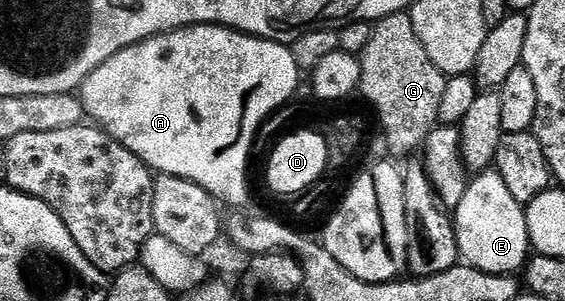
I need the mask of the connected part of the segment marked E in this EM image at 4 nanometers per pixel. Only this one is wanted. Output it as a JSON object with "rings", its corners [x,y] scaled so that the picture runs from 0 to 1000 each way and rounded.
{"rings":[[[876,561],[846,571],[828,605],[827,635],[802,721],[809,817],[821,877],[858,910],[904,914],[917,904],[915,894],[924,897],[940,841],[927,698],[924,671],[904,648],[890,588]]]}

